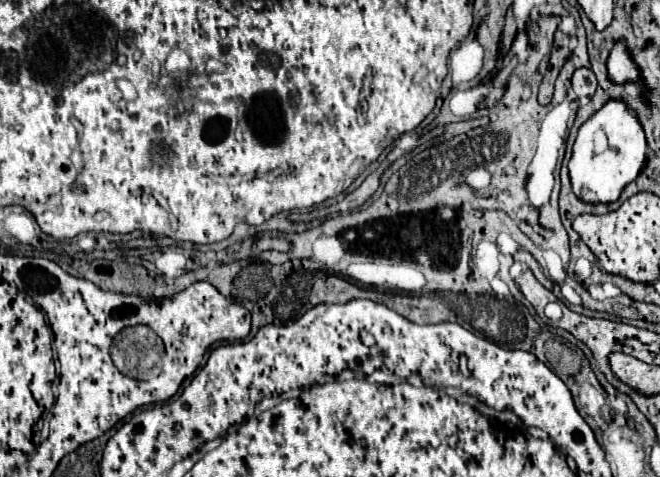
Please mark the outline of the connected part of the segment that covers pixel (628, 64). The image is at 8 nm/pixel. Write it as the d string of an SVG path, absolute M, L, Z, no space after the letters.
M617 42L615 48L611 50L609 60L607 60L607 72L609 72L609 78L617 84L621 84L621 82L641 84L639 70L637 70L635 62L631 60L631 56L629 56L623 42Z

